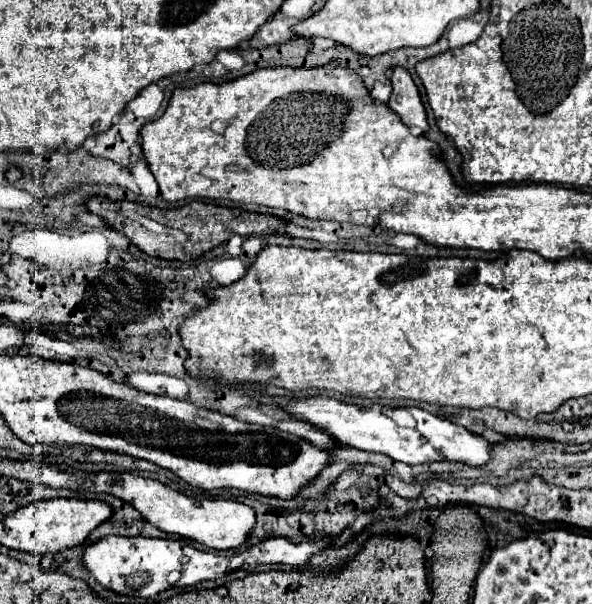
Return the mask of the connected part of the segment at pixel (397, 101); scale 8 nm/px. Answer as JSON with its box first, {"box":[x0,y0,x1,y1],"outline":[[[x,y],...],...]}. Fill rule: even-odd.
{"box":[388,67,428,133],"outline":[[[394,67],[390,81],[392,81],[392,95],[388,107],[400,115],[404,125],[426,133],[428,131],[426,109],[422,105],[418,87],[414,85],[410,73],[404,67]]]}

